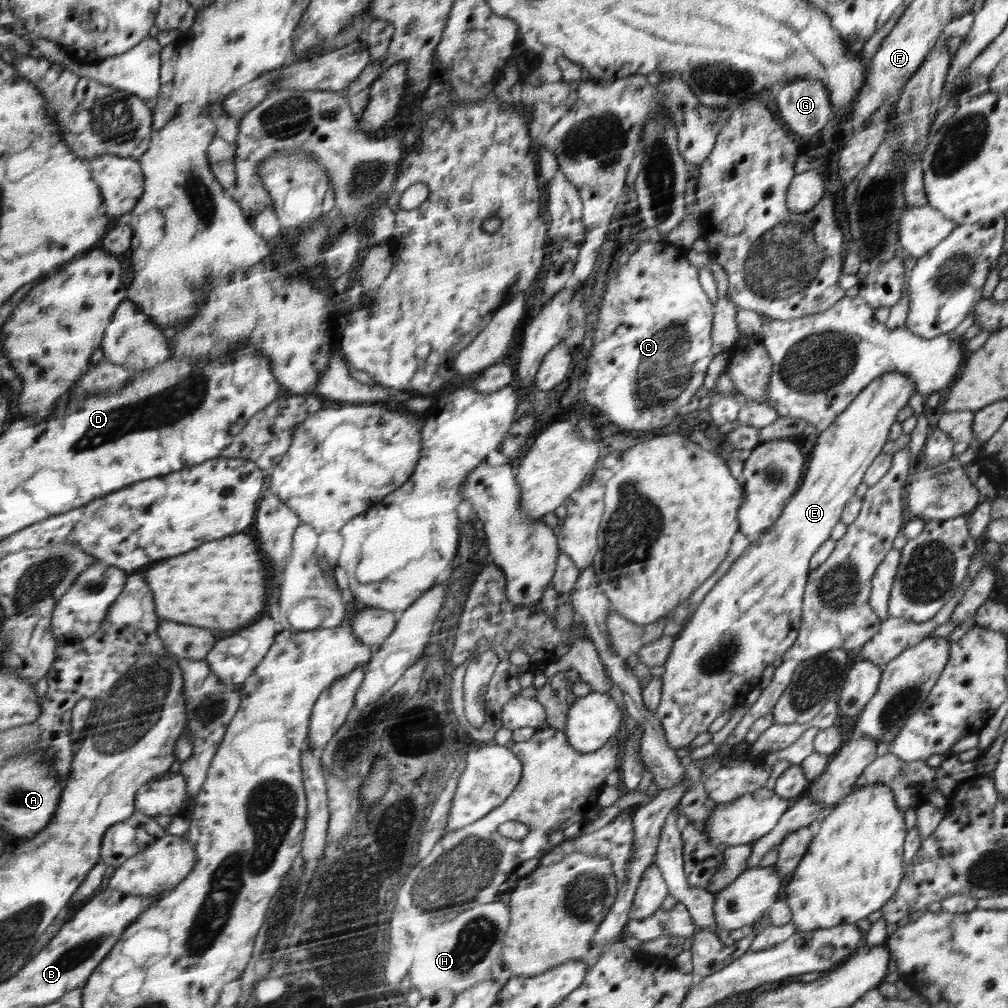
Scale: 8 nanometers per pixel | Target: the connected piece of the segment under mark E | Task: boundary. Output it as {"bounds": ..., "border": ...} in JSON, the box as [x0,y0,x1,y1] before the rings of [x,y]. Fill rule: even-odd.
{"bounds":[654,372,917,751],"border":[[[899,372],[884,373],[872,384],[866,385],[828,429],[819,432],[802,490],[794,493],[768,533],[760,541],[748,546],[732,563],[729,572],[716,582],[714,589],[698,605],[680,635],[676,636],[664,665],[661,699],[654,714],[661,722],[670,748],[676,751],[676,748],[688,747],[698,734],[708,730],[716,716],[724,714],[732,706],[736,707],[736,704],[745,705],[744,692],[750,692],[758,684],[762,670],[792,648],[800,628],[800,608],[810,572],[809,562],[820,547],[829,541],[836,524],[841,522],[845,506],[855,496],[858,485],[864,481],[866,469],[878,458],[882,446],[887,444],[886,436],[890,434],[890,426],[896,422],[896,414],[908,404],[915,392],[917,384],[909,376]]]}

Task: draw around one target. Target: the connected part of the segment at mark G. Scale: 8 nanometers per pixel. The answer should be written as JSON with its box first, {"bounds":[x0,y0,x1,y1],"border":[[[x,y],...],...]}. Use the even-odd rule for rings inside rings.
{"bounds":[776,78,833,137],"border":[[[797,78],[776,96],[780,118],[799,137],[819,134],[832,114],[833,100],[821,78]]]}

